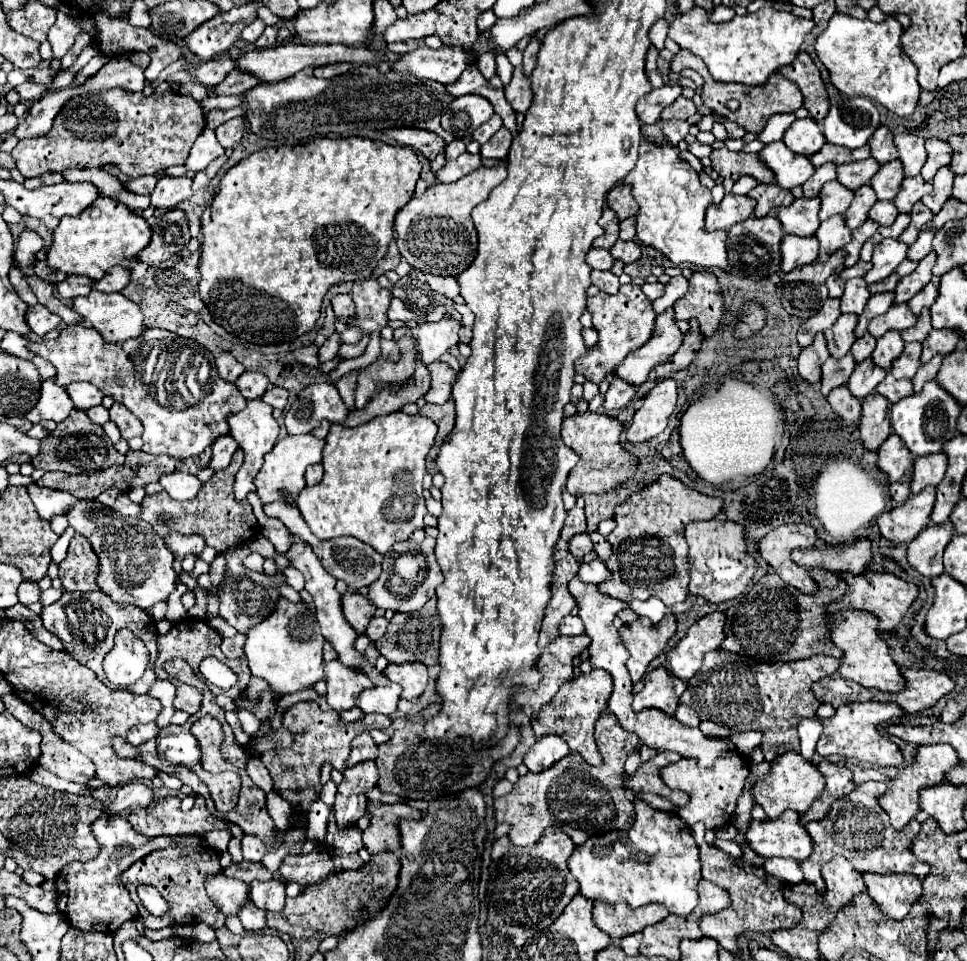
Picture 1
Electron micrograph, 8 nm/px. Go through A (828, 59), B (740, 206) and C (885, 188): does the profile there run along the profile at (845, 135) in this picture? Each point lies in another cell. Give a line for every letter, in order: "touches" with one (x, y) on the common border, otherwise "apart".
A: touches (865, 97)
B: apart
C: apart

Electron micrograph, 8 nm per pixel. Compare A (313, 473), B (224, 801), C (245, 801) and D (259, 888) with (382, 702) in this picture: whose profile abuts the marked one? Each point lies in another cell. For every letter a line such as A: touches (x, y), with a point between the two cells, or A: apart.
A: apart
B: apart
C: apart
D: apart

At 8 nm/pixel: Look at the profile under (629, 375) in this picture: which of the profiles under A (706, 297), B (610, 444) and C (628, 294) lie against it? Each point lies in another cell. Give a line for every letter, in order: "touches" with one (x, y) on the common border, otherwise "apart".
A: touches (673, 314)
B: apart
C: touches (637, 348)

